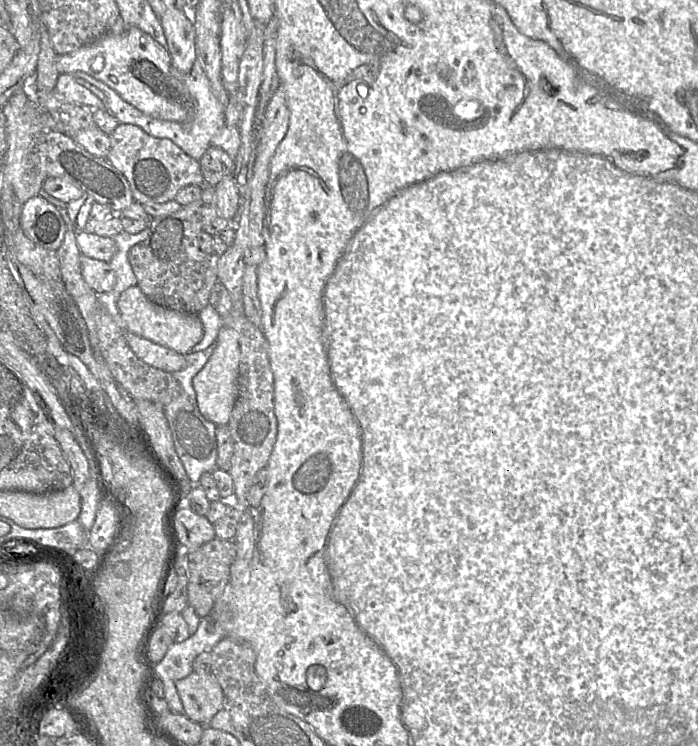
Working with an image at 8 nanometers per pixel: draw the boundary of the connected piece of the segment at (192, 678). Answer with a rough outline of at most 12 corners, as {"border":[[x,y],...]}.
{"border":[[212,672],[178,681],[184,714],[203,726],[223,707]]}

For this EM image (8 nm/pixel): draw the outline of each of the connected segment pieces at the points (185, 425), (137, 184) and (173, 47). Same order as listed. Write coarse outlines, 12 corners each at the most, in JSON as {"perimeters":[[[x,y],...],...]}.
{"perimeters":[[[214,342],[171,373],[181,393],[164,406],[192,485],[217,468],[218,426],[200,413],[192,384]],[[119,124],[106,158],[140,204],[204,185],[170,139]],[[165,9],[160,24],[172,66],[196,60],[191,11]]]}

